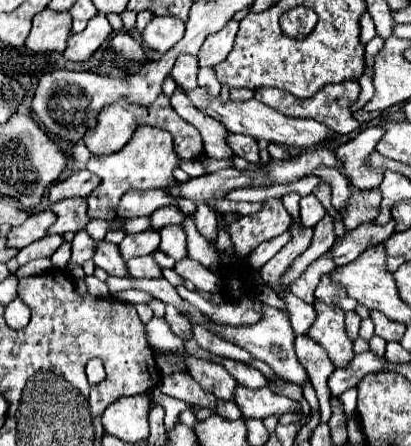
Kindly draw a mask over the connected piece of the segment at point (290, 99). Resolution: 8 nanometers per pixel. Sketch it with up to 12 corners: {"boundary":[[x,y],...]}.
{"boundary":[[358,82],[328,84],[306,100],[276,88],[254,98],[336,134],[362,126],[352,114]]}

